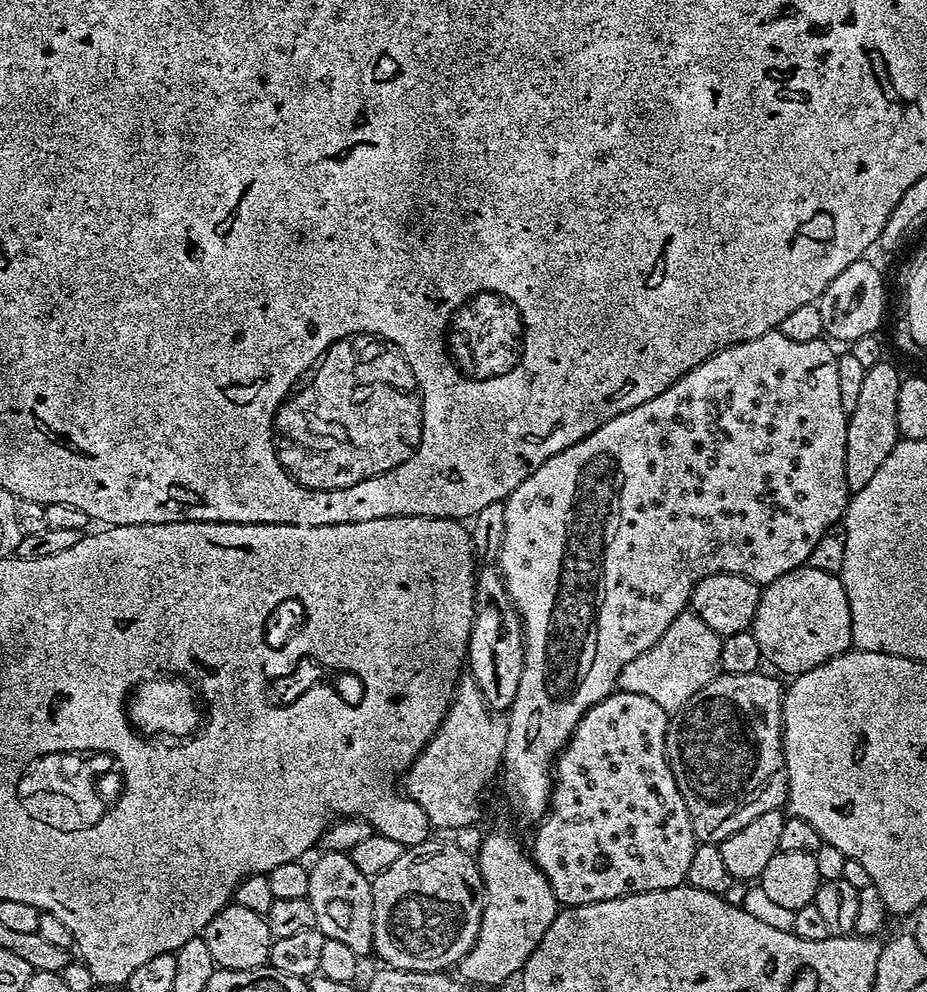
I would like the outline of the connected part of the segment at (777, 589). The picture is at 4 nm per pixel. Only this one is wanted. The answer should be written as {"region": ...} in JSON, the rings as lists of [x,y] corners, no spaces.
{"region":[[[807,566],[787,572],[761,591],[750,631],[757,640],[763,663],[773,664],[777,673],[785,672],[788,678],[795,678],[814,670],[814,666],[822,666],[822,662],[853,647],[844,583],[839,575]]]}

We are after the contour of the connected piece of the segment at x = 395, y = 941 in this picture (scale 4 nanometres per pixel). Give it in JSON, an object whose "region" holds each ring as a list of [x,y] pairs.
{"region":[[[435,838],[429,839],[423,844],[411,845],[402,854],[402,858],[398,858],[398,862],[394,862],[394,866],[390,866],[390,870],[382,870],[382,874],[378,874],[371,881],[372,885],[372,952],[374,956],[380,959],[381,965],[397,968],[398,970],[414,970],[415,972],[442,972],[459,965],[460,960],[474,946],[474,942],[478,938],[478,930],[480,929],[480,916],[484,912],[484,901],[482,899],[482,885],[480,882],[480,866],[475,855],[472,856],[464,848],[459,848],[456,844],[439,844]]]}

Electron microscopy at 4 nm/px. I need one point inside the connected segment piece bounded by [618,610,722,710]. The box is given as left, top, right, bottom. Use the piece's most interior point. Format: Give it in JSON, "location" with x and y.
{"location":[686,659]}

